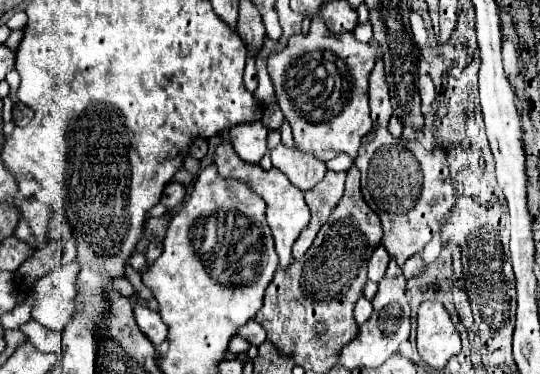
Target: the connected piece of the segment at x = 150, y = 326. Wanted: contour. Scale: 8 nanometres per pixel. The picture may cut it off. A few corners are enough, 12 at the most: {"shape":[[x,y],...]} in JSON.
{"shape":[[143,304],[133,314],[139,330],[157,346],[167,326],[161,316]]}

